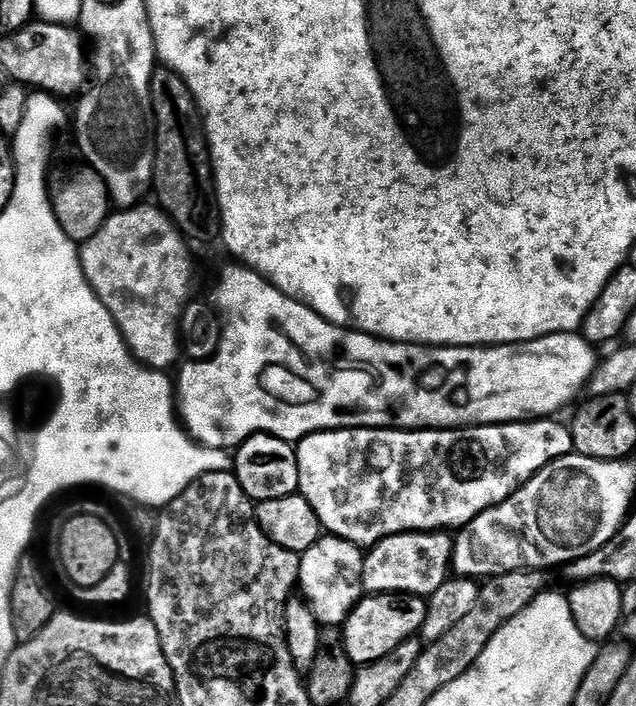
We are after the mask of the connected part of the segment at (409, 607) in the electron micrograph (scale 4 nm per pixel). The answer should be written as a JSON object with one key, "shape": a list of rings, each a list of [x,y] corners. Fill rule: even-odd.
{"shape":[[[375,593],[363,597],[342,625],[342,650],[348,662],[354,666],[372,664],[401,643],[413,639],[424,625],[427,608],[423,597],[404,597],[397,593]]]}

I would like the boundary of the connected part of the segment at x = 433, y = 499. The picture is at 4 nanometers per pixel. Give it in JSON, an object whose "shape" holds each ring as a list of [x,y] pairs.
{"shape":[[[533,418],[514,424],[481,424],[478,428],[453,430],[451,428],[426,428],[409,430],[407,428],[342,428],[332,431],[316,432],[304,437],[295,445],[297,478],[296,487],[299,495],[314,510],[320,527],[325,533],[342,538],[346,542],[356,544],[360,549],[383,540],[385,536],[397,536],[403,532],[443,532],[466,528],[470,521],[478,518],[486,510],[498,506],[506,498],[510,498],[538,470],[542,470],[550,462],[560,460],[573,451],[572,433],[567,423],[559,424],[556,418]]]}

